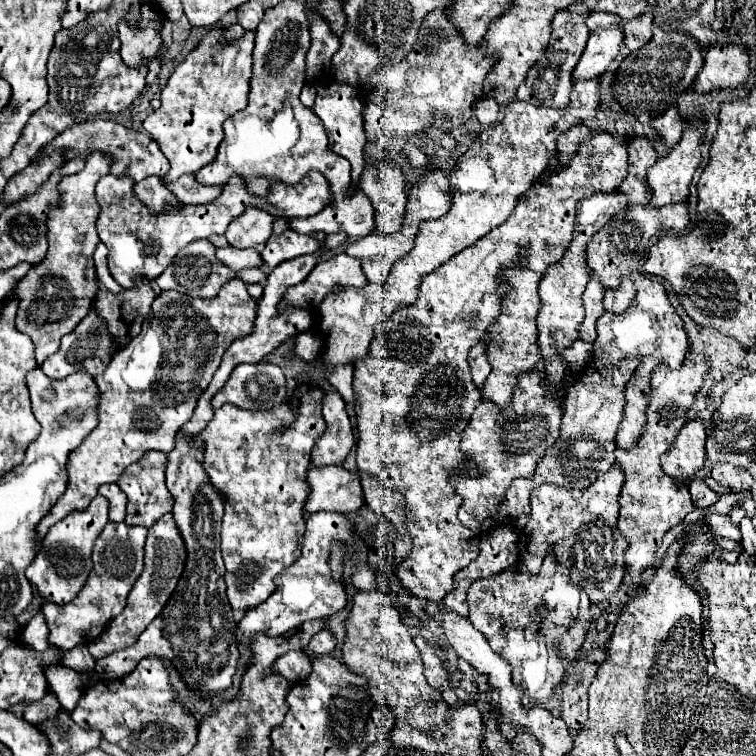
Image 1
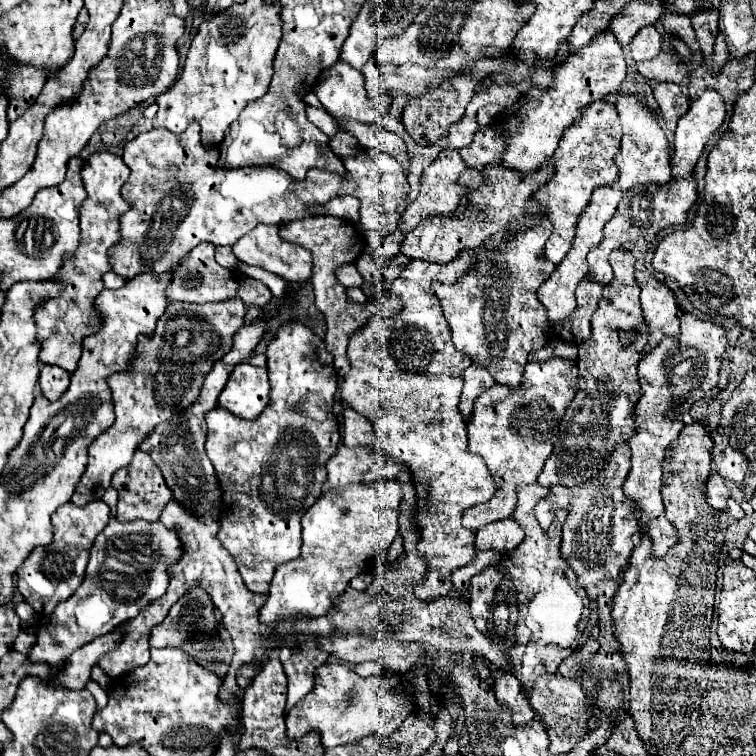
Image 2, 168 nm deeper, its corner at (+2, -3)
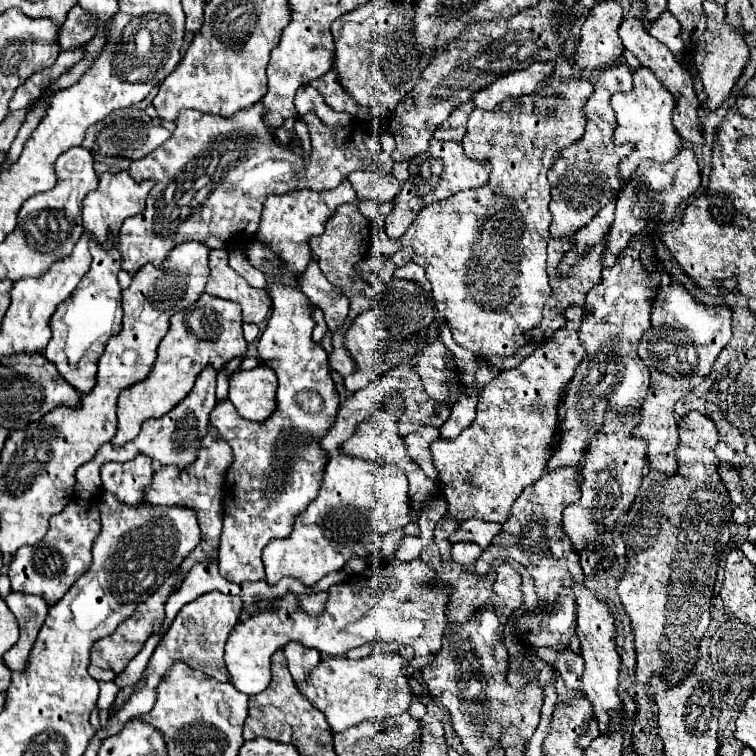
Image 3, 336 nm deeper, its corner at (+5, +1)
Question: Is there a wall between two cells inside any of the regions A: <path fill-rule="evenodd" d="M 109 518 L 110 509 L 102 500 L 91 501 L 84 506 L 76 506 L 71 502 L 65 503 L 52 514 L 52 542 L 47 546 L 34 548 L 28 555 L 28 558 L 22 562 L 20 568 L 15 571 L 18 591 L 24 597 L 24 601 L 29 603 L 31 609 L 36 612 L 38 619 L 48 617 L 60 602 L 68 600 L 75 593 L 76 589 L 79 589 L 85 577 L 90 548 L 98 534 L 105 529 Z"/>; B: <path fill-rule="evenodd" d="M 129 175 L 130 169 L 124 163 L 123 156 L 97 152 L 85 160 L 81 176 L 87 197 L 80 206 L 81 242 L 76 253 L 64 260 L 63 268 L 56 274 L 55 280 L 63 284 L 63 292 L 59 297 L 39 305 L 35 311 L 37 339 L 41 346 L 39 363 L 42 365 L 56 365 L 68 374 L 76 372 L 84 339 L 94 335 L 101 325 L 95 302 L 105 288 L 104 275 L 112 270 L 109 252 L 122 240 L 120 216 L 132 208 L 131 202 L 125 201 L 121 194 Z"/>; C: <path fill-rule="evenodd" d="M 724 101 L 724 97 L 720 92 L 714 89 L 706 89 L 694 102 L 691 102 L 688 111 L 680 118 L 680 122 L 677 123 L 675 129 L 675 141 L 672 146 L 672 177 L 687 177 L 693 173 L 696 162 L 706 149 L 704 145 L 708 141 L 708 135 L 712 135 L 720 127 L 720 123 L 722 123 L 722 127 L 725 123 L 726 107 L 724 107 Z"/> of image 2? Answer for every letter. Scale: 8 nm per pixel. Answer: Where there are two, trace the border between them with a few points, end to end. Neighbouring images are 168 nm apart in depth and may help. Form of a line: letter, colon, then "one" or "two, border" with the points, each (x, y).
A: one
B: one
C: one

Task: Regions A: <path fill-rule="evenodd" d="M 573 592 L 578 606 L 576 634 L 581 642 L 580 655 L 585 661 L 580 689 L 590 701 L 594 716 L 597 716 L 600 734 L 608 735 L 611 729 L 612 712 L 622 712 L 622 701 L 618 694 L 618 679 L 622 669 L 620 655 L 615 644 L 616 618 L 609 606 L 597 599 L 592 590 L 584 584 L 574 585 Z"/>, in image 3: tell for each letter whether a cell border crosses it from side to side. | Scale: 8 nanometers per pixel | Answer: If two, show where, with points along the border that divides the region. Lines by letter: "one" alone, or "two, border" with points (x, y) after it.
A: one

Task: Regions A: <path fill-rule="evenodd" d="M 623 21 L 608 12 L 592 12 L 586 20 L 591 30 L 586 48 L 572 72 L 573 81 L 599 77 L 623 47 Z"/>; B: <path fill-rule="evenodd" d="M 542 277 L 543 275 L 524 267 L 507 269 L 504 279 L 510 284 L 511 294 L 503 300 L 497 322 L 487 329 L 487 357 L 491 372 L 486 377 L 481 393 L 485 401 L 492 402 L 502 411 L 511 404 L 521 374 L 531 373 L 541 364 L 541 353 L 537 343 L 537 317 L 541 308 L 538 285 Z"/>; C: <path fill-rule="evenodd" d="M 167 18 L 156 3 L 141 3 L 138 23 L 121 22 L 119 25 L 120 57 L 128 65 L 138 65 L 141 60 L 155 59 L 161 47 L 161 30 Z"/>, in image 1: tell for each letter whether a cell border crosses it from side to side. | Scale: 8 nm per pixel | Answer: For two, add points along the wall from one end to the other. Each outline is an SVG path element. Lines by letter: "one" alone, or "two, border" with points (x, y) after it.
A: two, border (621, 24), (600, 26), (591, 31)
B: one
C: one

